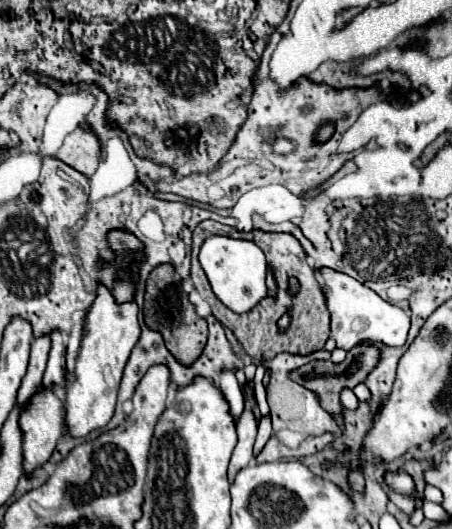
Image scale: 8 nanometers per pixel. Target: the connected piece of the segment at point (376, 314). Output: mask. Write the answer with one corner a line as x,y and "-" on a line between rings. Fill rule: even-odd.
322,269
320,275
330,291
326,297
326,305
332,315
332,337
340,349
350,351
354,345
362,341
382,343
390,347
402,347
406,343
410,331
410,317
404,309
384,301
372,289
364,287
362,283
344,273
338,273
334,269

